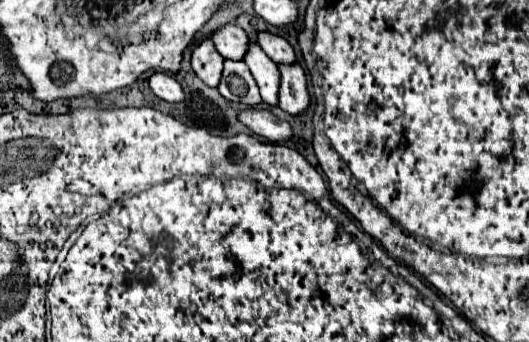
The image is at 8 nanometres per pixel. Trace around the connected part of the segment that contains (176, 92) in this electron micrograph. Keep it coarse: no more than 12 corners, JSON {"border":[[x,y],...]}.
{"border":[[170,74],[150,78],[152,92],[166,102],[182,102],[184,92]]}

